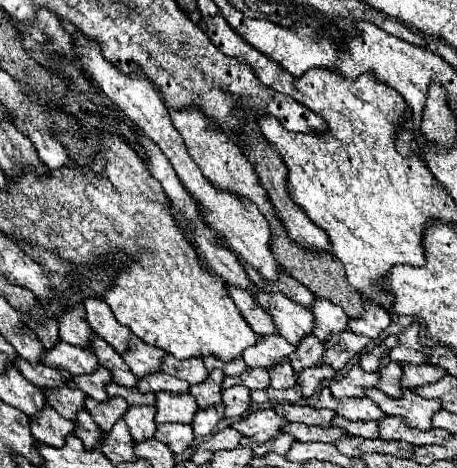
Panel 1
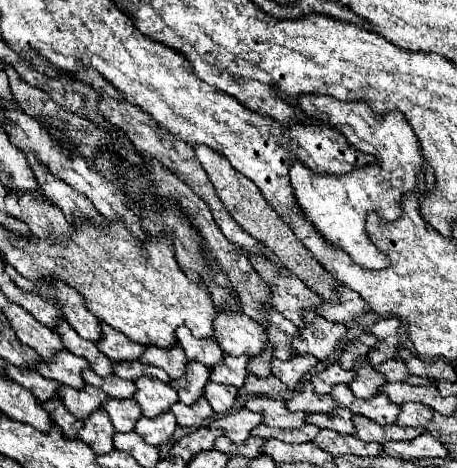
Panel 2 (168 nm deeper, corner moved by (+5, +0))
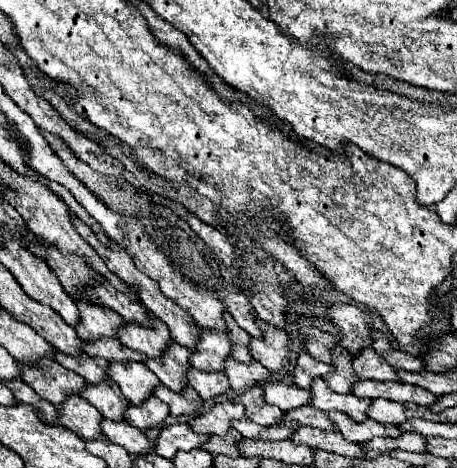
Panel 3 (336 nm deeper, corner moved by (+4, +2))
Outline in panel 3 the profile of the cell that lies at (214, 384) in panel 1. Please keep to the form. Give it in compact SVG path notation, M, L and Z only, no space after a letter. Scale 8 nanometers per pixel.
M172 342L170 348L160 356L146 360L146 366L160 378L160 382L170 388L172 392L182 392L182 388L188 386L186 376L190 366L192 352L188 348L182 348L180 344Z

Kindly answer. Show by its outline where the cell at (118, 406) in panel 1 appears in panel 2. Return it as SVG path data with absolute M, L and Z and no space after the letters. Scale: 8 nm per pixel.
M85 384L85 388L75 390L69 386L61 386L57 396L61 398L63 406L77 418L83 420L89 416L89 412L95 412L101 408L101 402L105 402L109 396L105 396L105 392L97 386Z

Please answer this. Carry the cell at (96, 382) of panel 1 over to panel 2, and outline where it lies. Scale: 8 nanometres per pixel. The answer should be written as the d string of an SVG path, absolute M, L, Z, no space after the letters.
M59 350L59 352L55 352L55 356L51 360L41 360L39 364L35 364L35 370L41 376L53 378L71 388L85 386L85 382L81 378L83 368L89 368L89 362L85 362L85 358L77 358L75 354L69 354L67 350Z

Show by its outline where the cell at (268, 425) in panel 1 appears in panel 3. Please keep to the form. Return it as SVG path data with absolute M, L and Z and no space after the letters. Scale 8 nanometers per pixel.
M222 402L222 404L216 404L210 412L190 420L190 426L198 434L226 436L228 430L232 428L232 420L240 420L244 416L246 416L246 410L242 408L242 404Z

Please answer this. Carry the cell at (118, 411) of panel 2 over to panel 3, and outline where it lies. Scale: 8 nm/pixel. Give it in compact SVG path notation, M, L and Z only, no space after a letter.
M106 380L102 384L88 384L88 388L80 392L80 396L88 400L94 408L98 408L104 418L112 422L124 422L126 404L130 402L122 396L122 390L118 388L118 384L114 384L114 380Z

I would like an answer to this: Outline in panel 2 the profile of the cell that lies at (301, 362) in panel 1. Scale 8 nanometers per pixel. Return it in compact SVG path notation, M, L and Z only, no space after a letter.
M265 326L265 334L267 334L267 338L269 338L269 342L271 342L271 346L273 346L273 356L275 358L281 358L281 360L285 360L285 358L289 358L295 350L293 350L293 346L291 346L291 340L293 340L293 336L287 336L283 330L279 330L279 328L275 328L275 326Z

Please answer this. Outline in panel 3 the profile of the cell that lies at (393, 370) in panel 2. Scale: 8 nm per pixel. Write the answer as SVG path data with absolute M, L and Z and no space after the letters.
M364 348L358 358L352 360L352 366L358 376L364 380L378 380L378 382L400 382L396 368L392 368L386 360L382 360L382 354L374 352L372 348Z

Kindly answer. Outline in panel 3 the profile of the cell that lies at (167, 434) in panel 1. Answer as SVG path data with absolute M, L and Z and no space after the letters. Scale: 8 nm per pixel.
M150 396L140 406L130 404L130 408L126 410L126 422L130 422L140 430L152 430L152 428L162 428L168 414L170 410L166 408L166 404L162 404L162 400L158 400L156 396Z

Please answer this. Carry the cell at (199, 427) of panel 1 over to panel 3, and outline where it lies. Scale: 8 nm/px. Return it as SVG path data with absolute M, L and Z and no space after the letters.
M158 386L154 390L154 396L158 396L164 404L170 406L170 414L172 416L182 416L182 414L196 414L202 410L204 400L198 396L198 392L194 392L194 388L184 388L180 394L172 392L168 388Z

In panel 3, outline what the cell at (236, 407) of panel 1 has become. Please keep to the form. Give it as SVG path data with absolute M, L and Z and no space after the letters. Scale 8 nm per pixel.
M192 368L188 372L188 382L204 400L212 400L230 390L230 382L224 372L202 372Z

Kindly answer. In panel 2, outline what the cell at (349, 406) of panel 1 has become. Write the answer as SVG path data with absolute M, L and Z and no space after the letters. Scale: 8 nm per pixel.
M305 382L303 384L303 390L297 392L293 398L289 398L285 402L285 406L291 412L301 410L301 412L307 412L307 414L309 412L329 412L329 410L337 408L337 404L327 394L315 394L311 382Z

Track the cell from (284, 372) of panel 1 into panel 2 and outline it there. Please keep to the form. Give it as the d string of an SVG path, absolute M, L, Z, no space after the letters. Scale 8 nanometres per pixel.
M265 344L265 348L261 350L261 354L253 356L253 358L249 360L247 370L253 372L253 374L259 374L261 378L265 378L265 376L271 374L271 372L269 372L269 362L271 362L271 358L273 358L273 348L271 348L269 344Z

